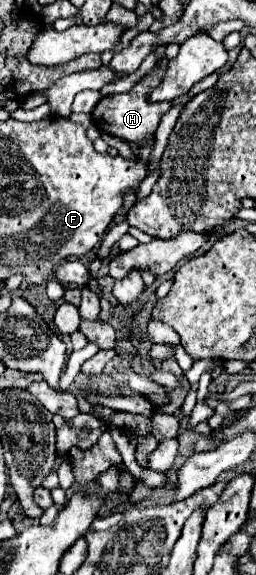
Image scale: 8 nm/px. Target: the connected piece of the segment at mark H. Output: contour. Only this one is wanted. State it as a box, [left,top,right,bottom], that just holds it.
[92,68,172,146]

